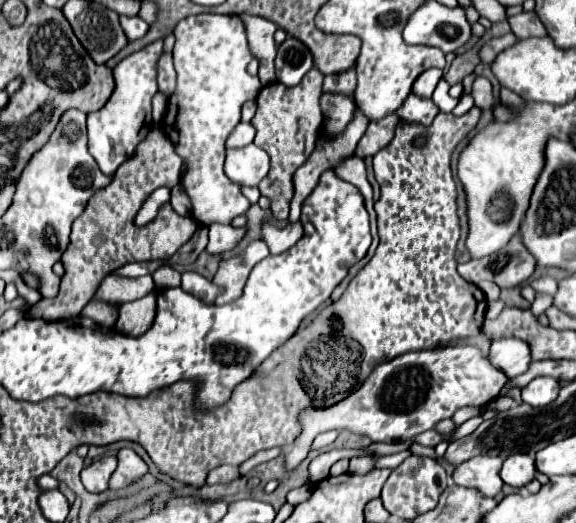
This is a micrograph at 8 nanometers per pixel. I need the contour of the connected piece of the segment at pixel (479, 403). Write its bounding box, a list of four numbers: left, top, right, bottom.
[287,344,507,470]

